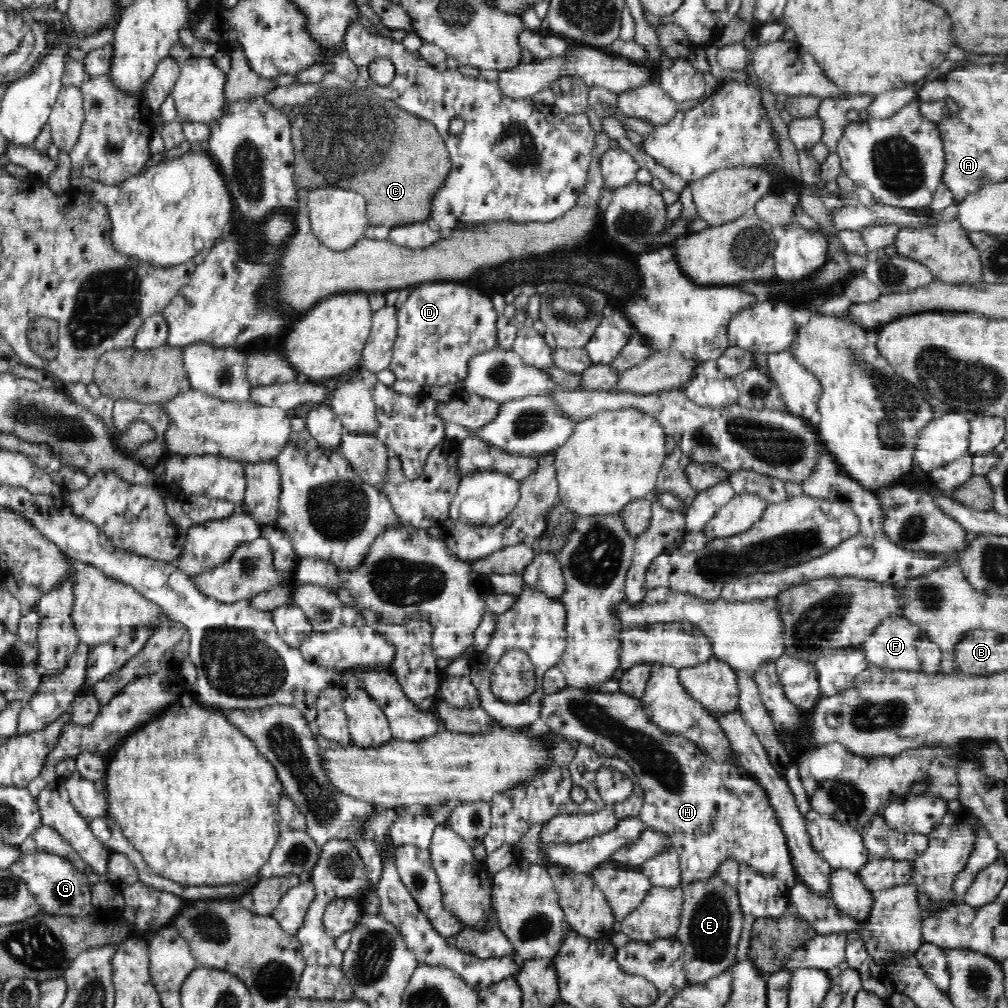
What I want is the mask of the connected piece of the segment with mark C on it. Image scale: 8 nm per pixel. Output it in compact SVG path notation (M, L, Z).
M332 88L319 92L301 105L300 112L291 120L291 133L297 187L310 190L320 184L330 184L336 188L364 192L364 196L368 196L367 210L370 210L367 218L370 225L374 226L392 228L428 220L432 216L432 200L451 172L450 152L435 124L410 114L392 101L378 97L369 88Z

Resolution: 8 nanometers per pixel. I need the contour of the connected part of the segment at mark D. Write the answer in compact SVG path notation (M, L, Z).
M434 281L428 283L419 283L413 286L406 301L400 308L397 309L397 337L393 346L393 354L390 362L389 369L394 372L396 380L414 380L416 384L423 387L426 386L444 386L454 382L460 382L468 376L468 360L476 354L488 352L494 348L498 348L496 342L496 310L492 305L492 299L480 291L462 285L460 282L441 282Z

